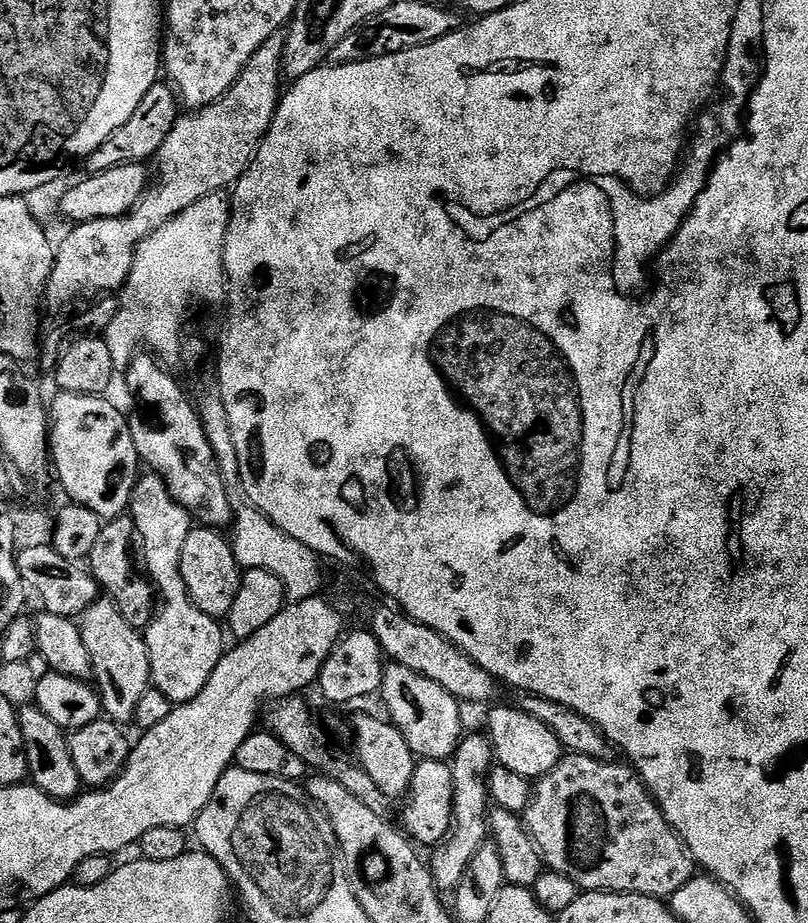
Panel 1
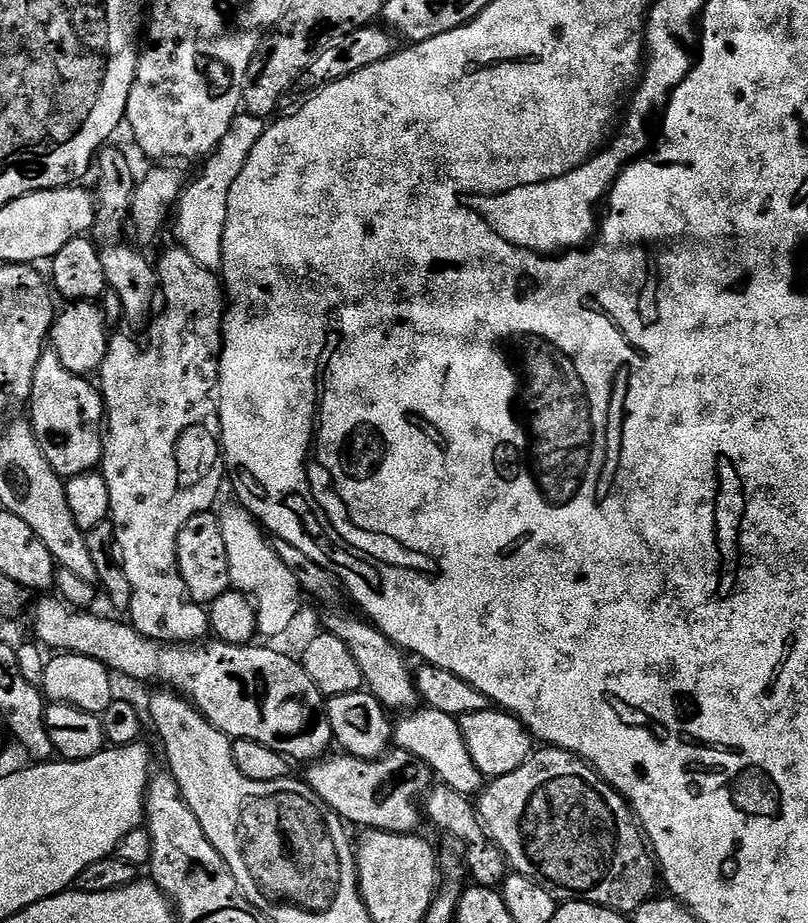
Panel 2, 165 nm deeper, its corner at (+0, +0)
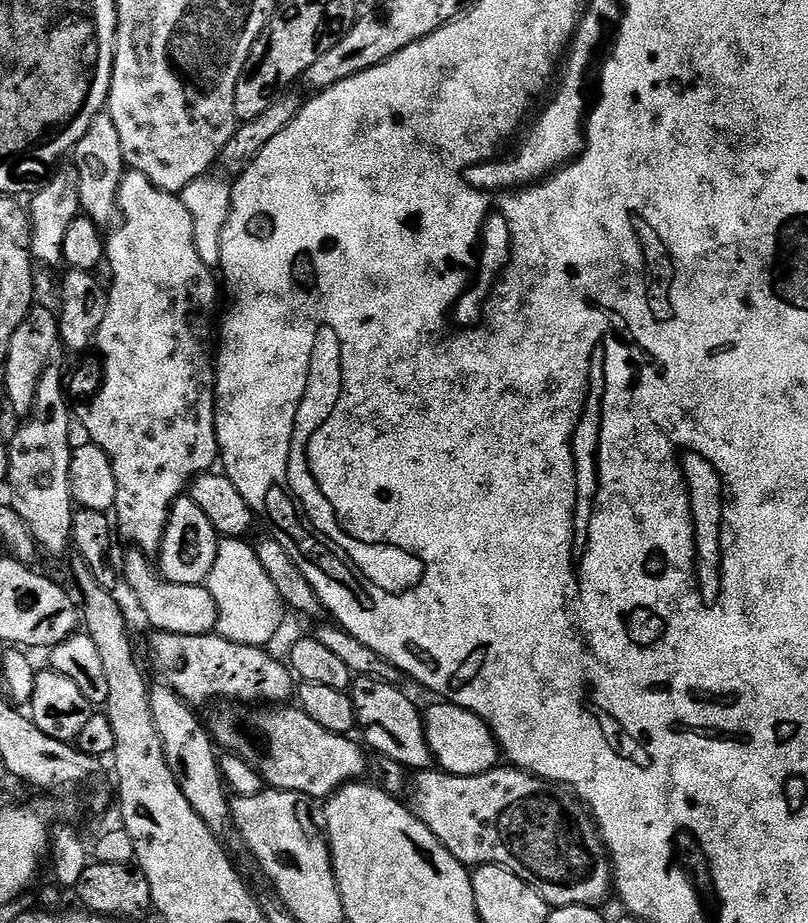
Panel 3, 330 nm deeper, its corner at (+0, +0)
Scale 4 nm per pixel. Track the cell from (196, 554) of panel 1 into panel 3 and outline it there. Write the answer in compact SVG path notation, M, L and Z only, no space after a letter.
M185 494L173 500L168 521L164 527L164 537L158 553L158 571L171 584L204 584L214 570L214 558L218 554L221 537L216 527L202 514L202 506Z

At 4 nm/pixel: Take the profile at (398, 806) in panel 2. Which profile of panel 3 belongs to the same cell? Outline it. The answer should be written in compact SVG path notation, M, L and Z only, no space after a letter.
M224 702L219 706L221 708L214 709L212 717L206 720L213 741L225 753L241 756L250 762L268 788L277 788L280 792L300 792L313 801L324 802L344 784L359 781L363 777L360 775L369 771L369 753L359 743L356 745L354 741L348 740L352 738L347 735L339 736L318 726L318 722L314 722L314 718L307 716L299 706L249 706L244 702Z

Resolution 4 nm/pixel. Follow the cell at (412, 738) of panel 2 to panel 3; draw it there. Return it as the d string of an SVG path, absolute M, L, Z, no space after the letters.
M370 676L353 679L350 695L354 702L359 731L364 731L363 743L373 753L398 762L406 770L431 769L434 761L426 742L421 709L416 709L415 702L402 689L403 687L394 684L373 680Z

